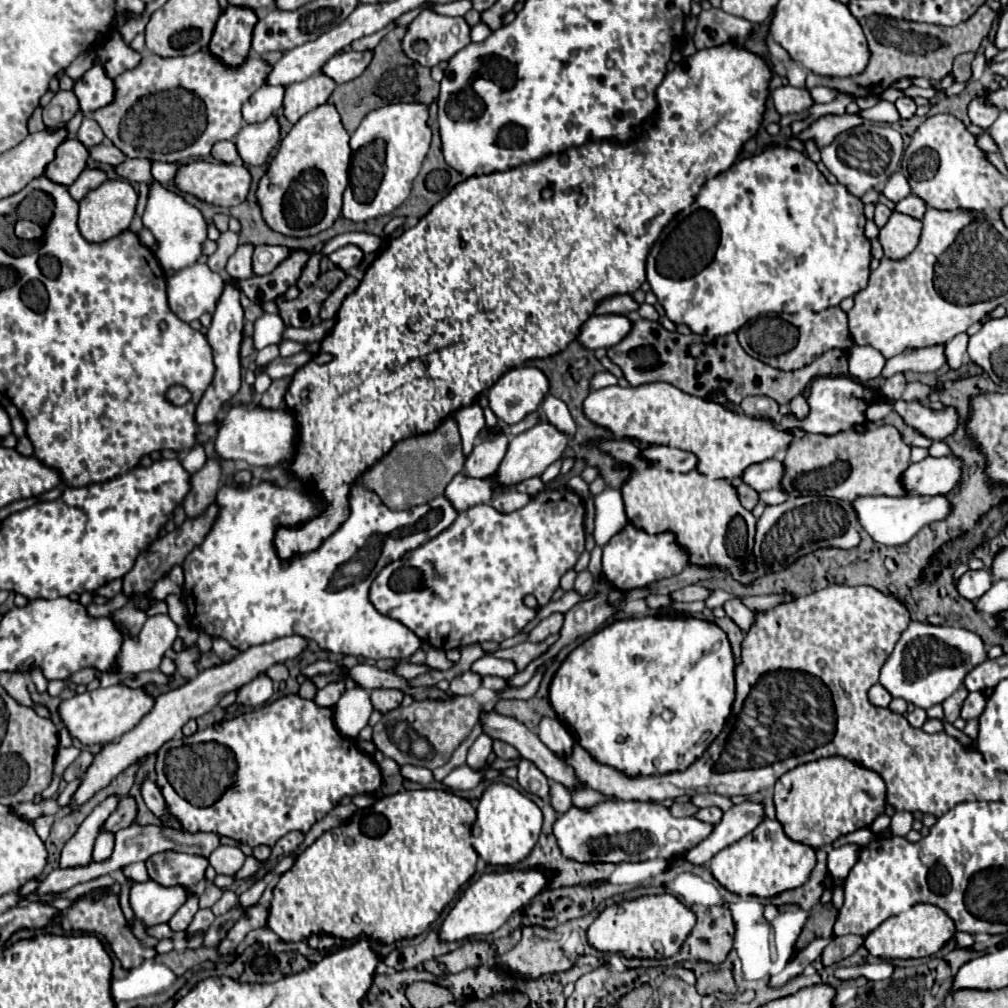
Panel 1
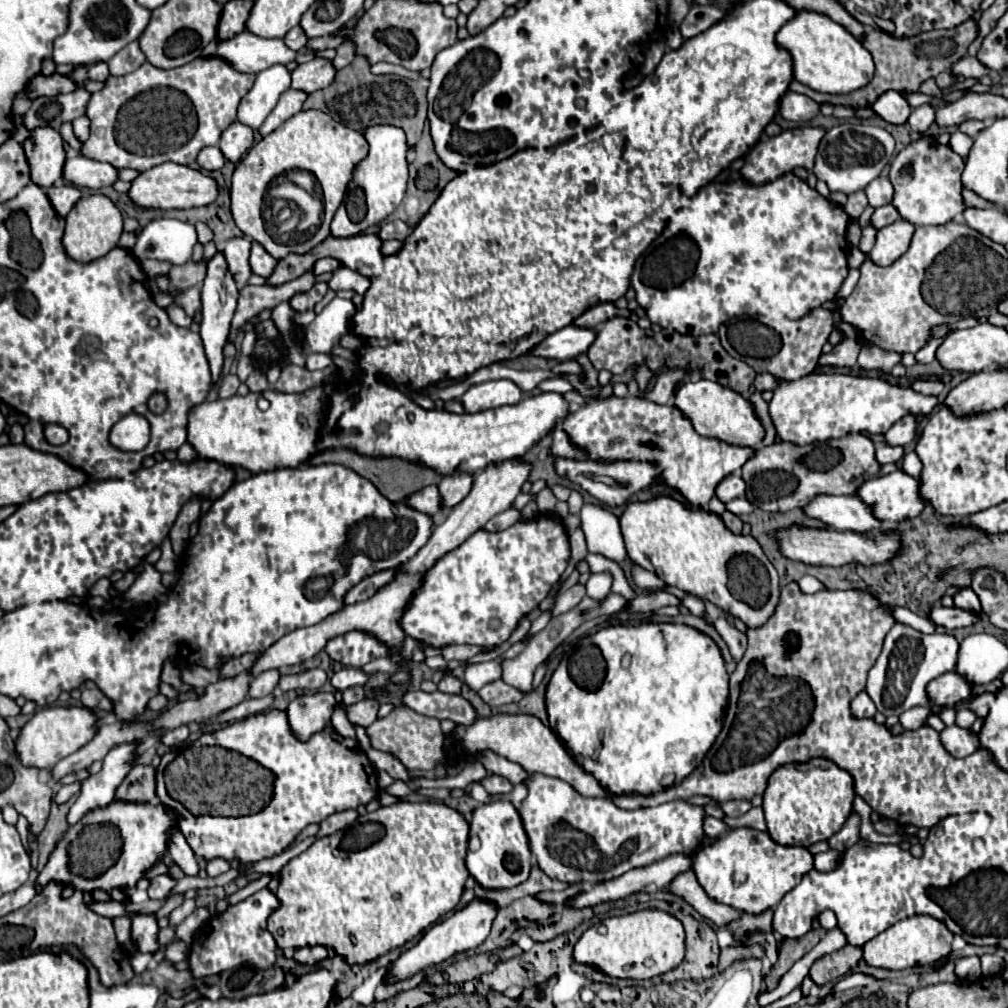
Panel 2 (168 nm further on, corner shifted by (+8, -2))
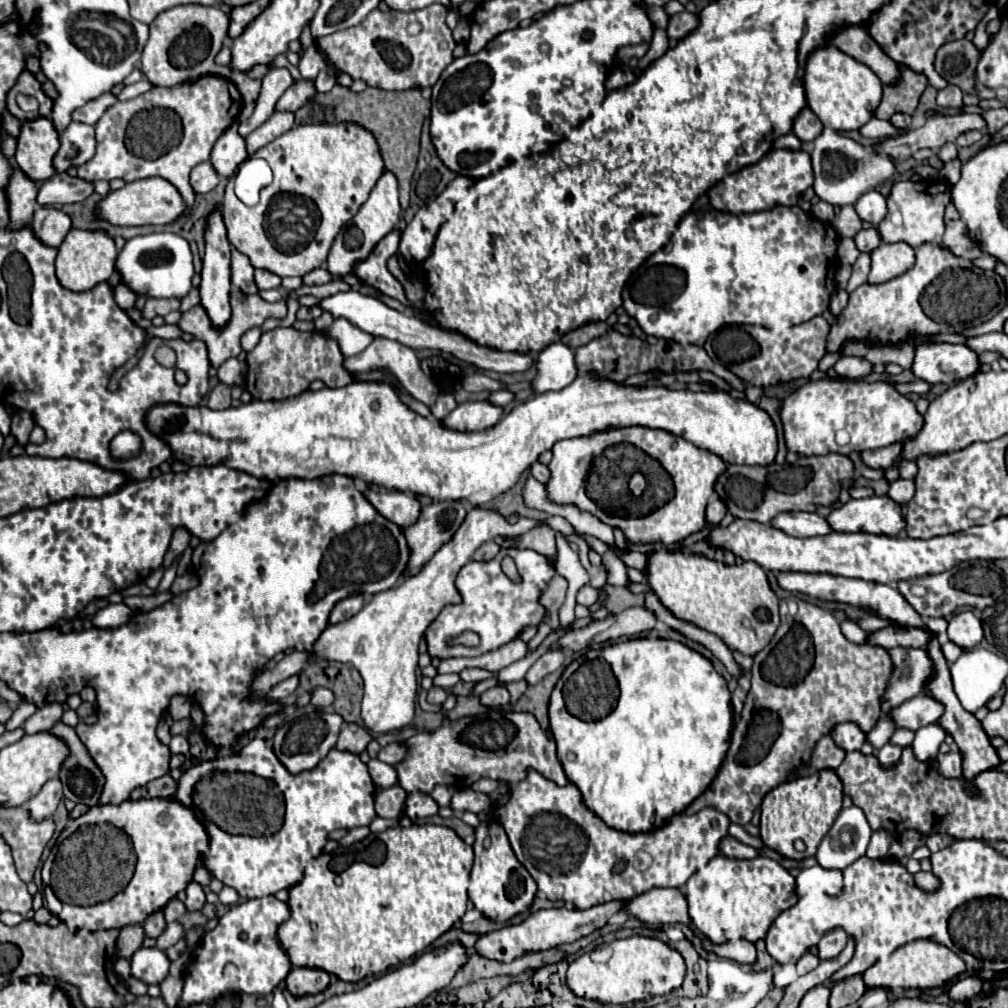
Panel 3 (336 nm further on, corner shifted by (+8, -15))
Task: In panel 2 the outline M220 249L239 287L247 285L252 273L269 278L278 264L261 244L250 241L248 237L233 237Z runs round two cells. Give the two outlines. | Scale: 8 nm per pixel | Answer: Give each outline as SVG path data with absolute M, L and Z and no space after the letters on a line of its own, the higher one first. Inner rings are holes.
M233 237L227 240L224 247L220 248L227 261L229 272L239 287L247 285L247 280L252 276L251 247L252 241L248 237Z
M252 241L250 266L253 274L269 278L273 274L277 264L278 261L267 253L261 244Z

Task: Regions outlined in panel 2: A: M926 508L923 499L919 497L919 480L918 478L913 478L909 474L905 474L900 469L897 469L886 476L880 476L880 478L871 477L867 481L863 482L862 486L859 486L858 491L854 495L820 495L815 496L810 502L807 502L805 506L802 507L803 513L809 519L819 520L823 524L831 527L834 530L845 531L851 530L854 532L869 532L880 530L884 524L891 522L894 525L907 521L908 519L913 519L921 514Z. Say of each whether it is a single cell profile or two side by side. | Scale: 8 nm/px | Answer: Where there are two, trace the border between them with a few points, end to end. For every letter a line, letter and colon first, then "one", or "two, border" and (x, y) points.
A: two, border (853, 495), (864, 501), (870, 508), (870, 511), (883, 524)

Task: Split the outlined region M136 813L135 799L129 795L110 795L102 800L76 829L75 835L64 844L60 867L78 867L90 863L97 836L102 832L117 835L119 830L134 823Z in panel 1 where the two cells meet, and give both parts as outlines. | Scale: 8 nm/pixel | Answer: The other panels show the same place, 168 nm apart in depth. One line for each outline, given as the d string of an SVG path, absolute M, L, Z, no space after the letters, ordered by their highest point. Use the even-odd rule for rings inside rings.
M110 795L97 805L91 814L76 829L75 835L64 844L60 857L60 867L85 866L92 859L92 852L100 829L112 812L117 809L120 796Z
M126 795L120 797L120 802L114 812L109 815L107 821L100 829L100 833L108 832L117 835L122 828L134 823L136 819L137 805L135 799Z

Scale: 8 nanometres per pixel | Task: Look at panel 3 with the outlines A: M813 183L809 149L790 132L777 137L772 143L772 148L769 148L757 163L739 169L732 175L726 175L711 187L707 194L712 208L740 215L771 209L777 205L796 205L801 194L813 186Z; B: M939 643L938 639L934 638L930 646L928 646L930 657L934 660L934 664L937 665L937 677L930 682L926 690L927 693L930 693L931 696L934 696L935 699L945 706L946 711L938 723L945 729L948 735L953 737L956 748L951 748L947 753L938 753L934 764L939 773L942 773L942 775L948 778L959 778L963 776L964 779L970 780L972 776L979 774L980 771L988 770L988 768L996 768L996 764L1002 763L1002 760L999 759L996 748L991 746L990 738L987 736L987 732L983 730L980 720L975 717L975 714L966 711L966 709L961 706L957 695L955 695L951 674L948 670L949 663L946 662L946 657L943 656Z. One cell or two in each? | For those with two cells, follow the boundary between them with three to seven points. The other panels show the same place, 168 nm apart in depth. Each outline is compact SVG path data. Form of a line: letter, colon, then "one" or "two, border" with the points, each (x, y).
A: two, border (804, 146), (797, 149), (772, 148)
B: two, border (956, 748), (962, 754), (961, 772), (963, 775)

